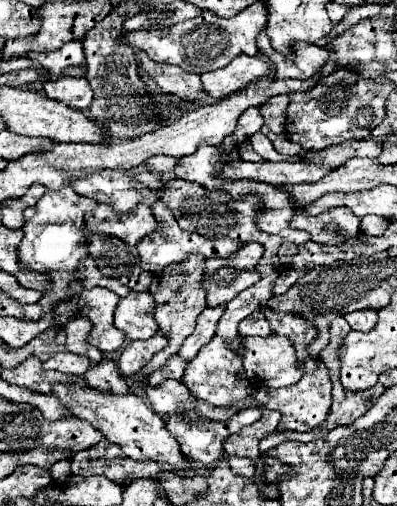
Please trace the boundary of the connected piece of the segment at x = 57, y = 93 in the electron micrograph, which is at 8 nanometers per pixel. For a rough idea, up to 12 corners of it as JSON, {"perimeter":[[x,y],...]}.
{"perimeter":[[86,77],[46,81],[44,93],[72,109],[92,103]]}

